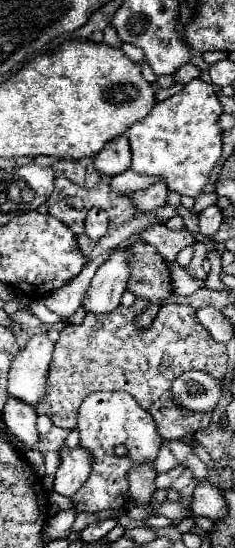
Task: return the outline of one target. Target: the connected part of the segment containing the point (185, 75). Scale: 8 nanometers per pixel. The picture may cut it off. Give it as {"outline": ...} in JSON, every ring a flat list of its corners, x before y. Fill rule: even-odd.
{"outline":[[185,63,183,67,179,67,177,69,177,73,173,75,175,77,175,81,177,83,181,83,181,85,185,85,185,83,189,83,191,79,197,79,199,77,199,67,195,67,195,65,191,65,191,63]]}

